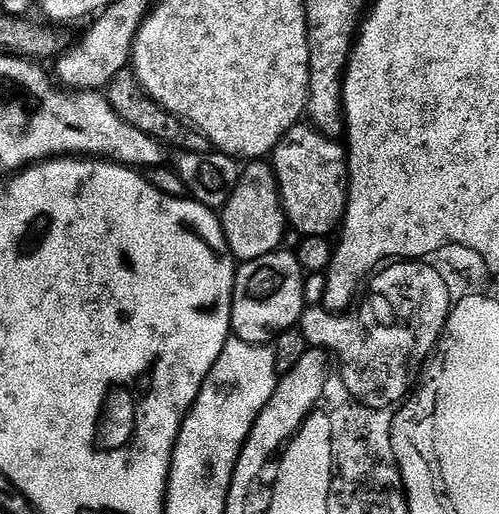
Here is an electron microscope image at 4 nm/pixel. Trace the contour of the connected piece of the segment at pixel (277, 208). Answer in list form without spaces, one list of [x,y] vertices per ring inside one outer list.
[[[251,162],[239,173],[239,181],[229,198],[229,202],[221,210],[223,221],[223,233],[227,239],[227,245],[236,261],[242,262],[261,258],[270,252],[280,251],[283,235],[289,232],[287,215],[283,209],[283,199],[279,193],[279,180],[275,177],[275,169],[267,162]]]

